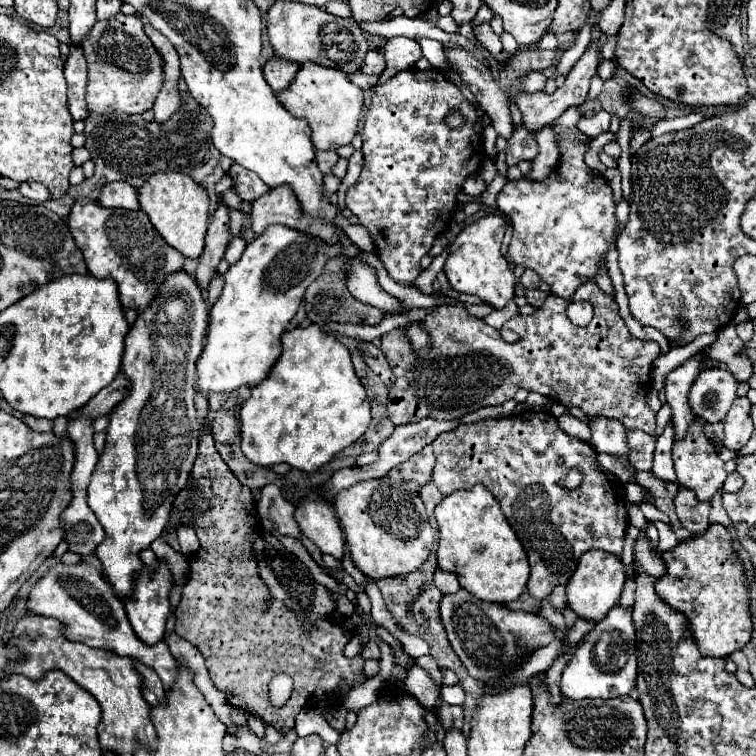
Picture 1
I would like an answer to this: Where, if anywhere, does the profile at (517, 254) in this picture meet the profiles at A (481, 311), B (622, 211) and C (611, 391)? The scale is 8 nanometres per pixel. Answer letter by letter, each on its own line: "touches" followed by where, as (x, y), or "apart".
A: apart
B: touches (616, 222)
C: touches (572, 293)

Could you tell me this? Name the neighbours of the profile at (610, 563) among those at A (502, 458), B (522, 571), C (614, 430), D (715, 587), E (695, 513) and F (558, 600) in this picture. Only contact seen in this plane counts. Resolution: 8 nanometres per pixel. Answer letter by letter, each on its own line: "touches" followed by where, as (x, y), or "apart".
A: touches (589, 551)
B: apart
C: apart
D: apart
E: apart
F: touches (566, 595)

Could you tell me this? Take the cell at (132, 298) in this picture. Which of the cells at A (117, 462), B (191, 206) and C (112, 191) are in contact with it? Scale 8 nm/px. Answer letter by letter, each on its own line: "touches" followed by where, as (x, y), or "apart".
A: touches (159, 288)
B: touches (161, 234)
C: touches (116, 208)

